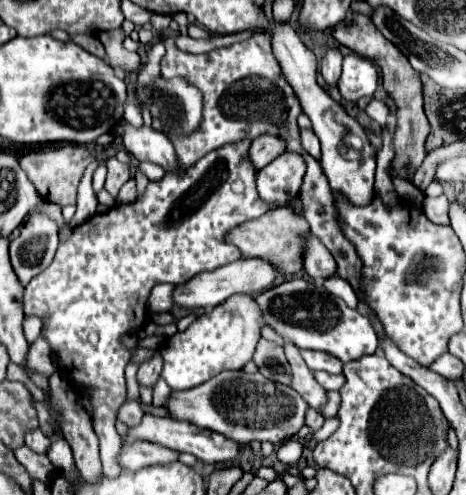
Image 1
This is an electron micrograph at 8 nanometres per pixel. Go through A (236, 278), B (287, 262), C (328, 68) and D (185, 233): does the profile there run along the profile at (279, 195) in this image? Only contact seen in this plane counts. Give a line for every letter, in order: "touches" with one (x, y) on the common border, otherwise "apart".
A: apart
B: touches (279, 206)
C: apart
D: touches (258, 194)

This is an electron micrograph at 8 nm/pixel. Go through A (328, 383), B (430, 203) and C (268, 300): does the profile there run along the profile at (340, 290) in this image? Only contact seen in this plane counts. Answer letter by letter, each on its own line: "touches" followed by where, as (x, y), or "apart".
A: apart
B: apart
C: touches (338, 297)

